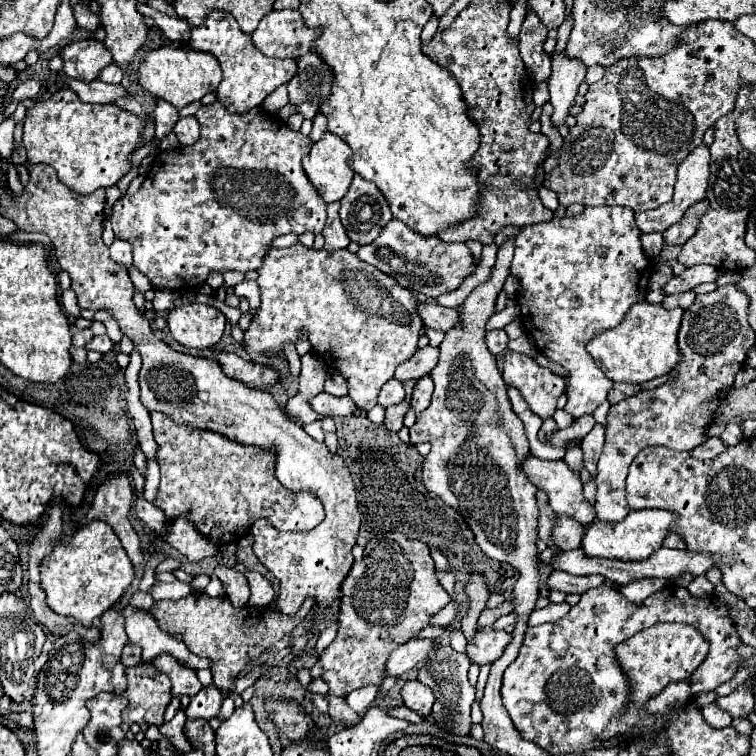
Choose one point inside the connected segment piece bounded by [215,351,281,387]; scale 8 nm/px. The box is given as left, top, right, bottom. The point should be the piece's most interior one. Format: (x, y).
(248, 372)

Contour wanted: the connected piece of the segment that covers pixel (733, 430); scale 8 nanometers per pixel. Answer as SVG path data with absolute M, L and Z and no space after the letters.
M729 423L729 425L727 425L727 429L719 435L719 439L723 439L727 447L737 445L737 443L741 441L741 427L739 427L739 425L735 425L735 423Z

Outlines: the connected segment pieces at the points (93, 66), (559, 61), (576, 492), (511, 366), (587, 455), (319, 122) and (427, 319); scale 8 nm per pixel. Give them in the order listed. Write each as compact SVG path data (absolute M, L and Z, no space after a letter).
M95 38L67 43L59 49L63 59L63 73L79 81L93 81L99 77L101 69L111 63L111 51Z
M565 49L559 53L551 55L551 75L547 79L549 83L549 95L551 95L551 105L553 105L553 123L555 127L559 127L561 123L565 123L567 119L567 111L569 107L575 103L575 95L577 95L577 87L579 83L585 79L585 71L587 67L583 65L583 61L575 61L571 57L565 57Z
M529 455L523 471L535 487L547 493L549 505L557 515L569 515L585 527L597 519L595 507L581 493L579 475L573 473L565 461L543 461Z
M507 351L503 363L503 379L507 385L515 385L531 411L541 419L553 417L557 399L565 393L565 379L539 367L531 357Z
M595 425L591 429L591 433L587 433L587 437L583 437L581 441L581 449L583 449L583 465L589 469L589 473L597 473L597 459L599 459L599 453L603 449L603 435L605 435L605 429L603 425Z
M317 113L315 115L315 119L313 119L313 131L311 131L311 141L315 143L315 141L319 141L321 137L323 137L323 133L327 131L327 119L323 119L325 115L321 115L321 113Z
M417 303L419 307L419 317L423 317L423 323L431 329L439 331L449 331L451 327L457 325L457 311L449 307L441 307L437 303Z

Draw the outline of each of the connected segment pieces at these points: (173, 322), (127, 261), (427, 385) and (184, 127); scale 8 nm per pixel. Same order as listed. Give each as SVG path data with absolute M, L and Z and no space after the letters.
M183 303L167 315L167 325L173 339L191 349L213 347L221 339L225 323L227 321L223 313L201 303Z
M115 239L109 249L111 249L111 257L113 257L117 263L123 263L125 267L131 267L131 265L133 265L133 261L131 261L131 245L129 245L127 241Z
M421 377L413 389L413 397L411 397L411 409L415 409L417 413L421 413L423 409L427 409L429 401L433 395L433 381L431 377Z
M195 117L179 119L175 125L175 135L181 145L193 145L199 139L199 123Z

